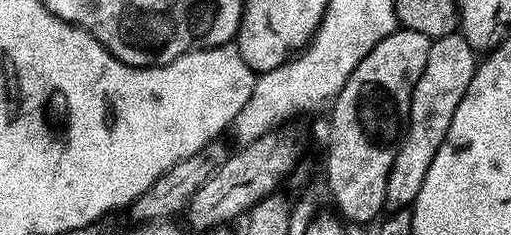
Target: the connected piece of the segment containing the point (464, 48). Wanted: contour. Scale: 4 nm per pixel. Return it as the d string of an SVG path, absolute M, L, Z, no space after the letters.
M456 32L432 41L429 60L425 60L425 72L421 72L421 80L417 80L413 88L407 132L399 144L397 160L393 160L393 168L385 184L387 206L391 210L414 207L417 192L421 192L421 184L425 184L425 172L429 172L429 164L433 164L437 148L441 148L441 144L445 144L445 136L449 136L453 112L457 112L457 104L461 104L473 80L476 65L477 51L463 39L462 33Z

